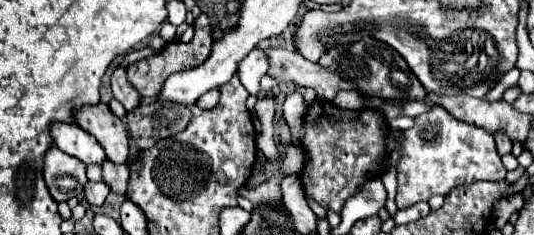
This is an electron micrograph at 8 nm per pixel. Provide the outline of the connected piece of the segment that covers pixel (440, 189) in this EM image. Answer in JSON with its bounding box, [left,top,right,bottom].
[398,108,506,208]

